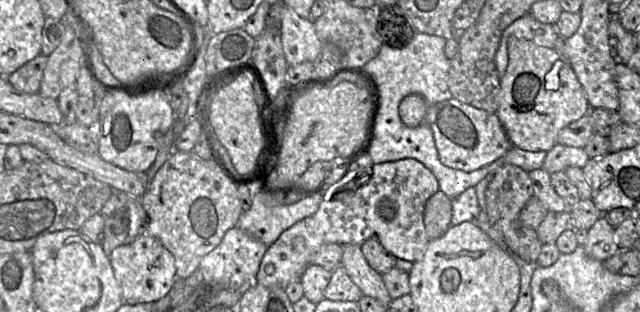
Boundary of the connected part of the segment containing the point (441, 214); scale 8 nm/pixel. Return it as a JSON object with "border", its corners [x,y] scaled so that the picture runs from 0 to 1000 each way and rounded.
{"border":[[[684,609],[667,641],[663,670],[663,724],[670,772],[691,760],[705,728],[705,702],[706,641]]]}

